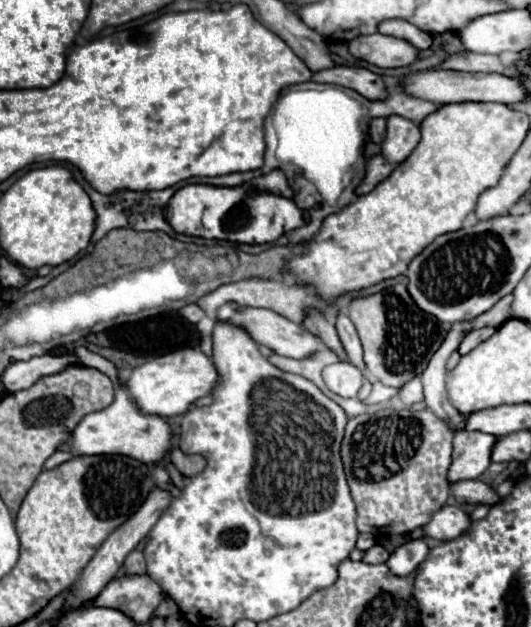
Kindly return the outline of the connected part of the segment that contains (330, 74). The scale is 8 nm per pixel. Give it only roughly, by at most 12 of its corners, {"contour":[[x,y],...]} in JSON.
{"contour":[[332,66],[312,82],[352,88],[368,100],[382,100],[386,86],[378,74],[358,66]]}

